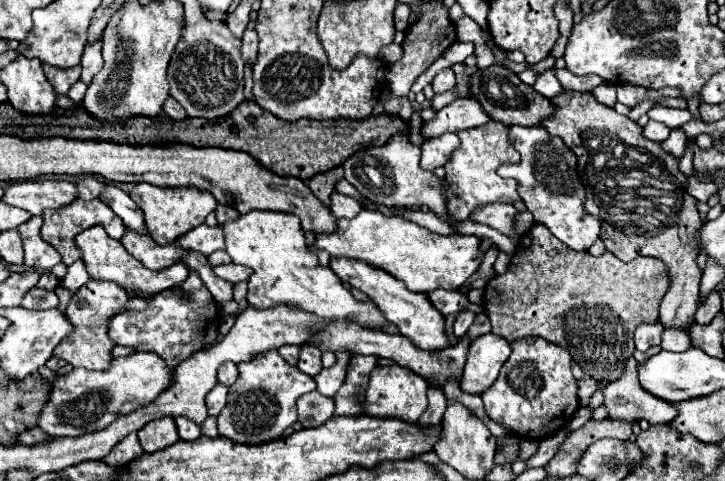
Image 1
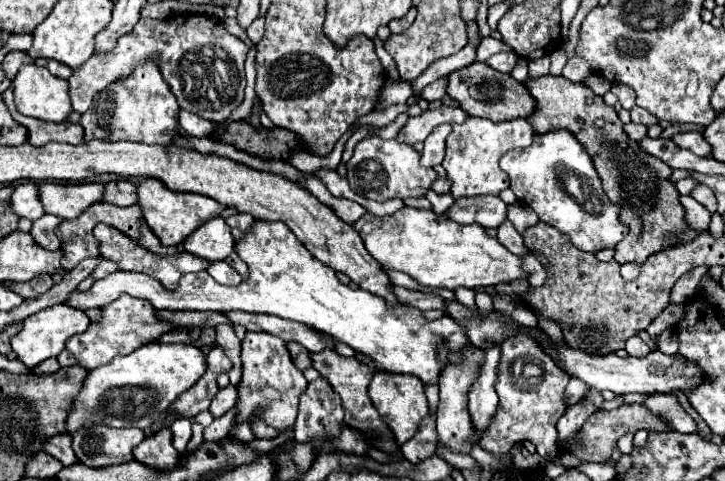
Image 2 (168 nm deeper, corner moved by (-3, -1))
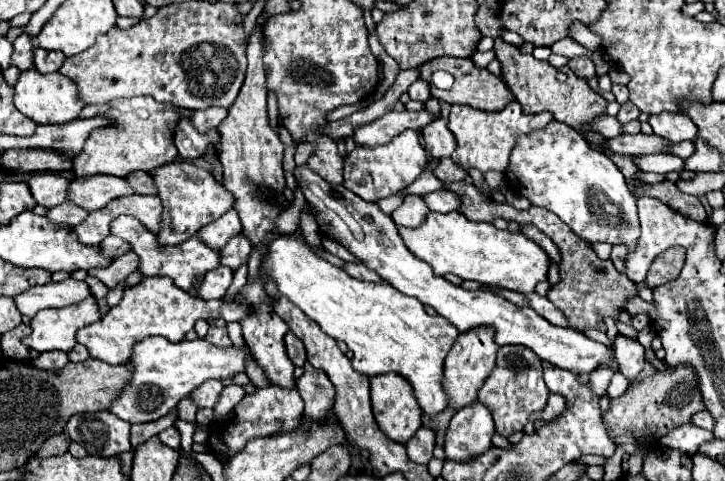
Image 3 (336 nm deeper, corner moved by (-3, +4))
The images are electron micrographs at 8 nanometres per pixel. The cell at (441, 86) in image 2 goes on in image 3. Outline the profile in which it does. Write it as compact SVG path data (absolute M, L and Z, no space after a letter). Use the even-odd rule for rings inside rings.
M415 80L415 82L409 86L407 94L409 94L411 100L419 100L419 102L427 102L427 100L431 98L431 94L429 94L429 84L425 84L423 80Z

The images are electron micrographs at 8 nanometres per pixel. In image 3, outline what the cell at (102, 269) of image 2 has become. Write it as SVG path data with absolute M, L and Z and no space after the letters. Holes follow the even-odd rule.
M131 252L131 254L123 254L123 258L115 258L115 262L109 266L109 270L89 270L89 274L99 278L103 284L107 284L107 288L115 288L137 268L139 268L139 256L135 256L135 252Z

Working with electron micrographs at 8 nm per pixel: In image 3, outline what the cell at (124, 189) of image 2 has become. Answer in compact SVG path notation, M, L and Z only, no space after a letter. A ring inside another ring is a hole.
M147 172L129 174L127 180L131 180L131 186L135 188L137 194L157 194L157 186L155 186L151 174L147 174Z

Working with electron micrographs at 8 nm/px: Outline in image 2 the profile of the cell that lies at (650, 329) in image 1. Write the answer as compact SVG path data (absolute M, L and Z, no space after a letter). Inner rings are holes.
M631 337L631 339L627 339L627 345L625 345L625 351L629 353L629 355L633 355L633 357L641 357L641 355L647 355L651 349L643 343L643 339L641 337Z

